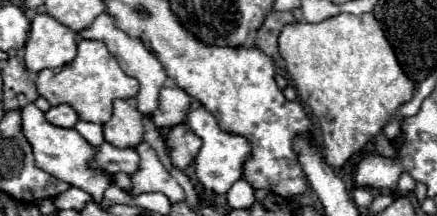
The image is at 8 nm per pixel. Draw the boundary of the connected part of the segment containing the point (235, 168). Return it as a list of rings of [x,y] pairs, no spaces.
[[[196,105],[186,113],[186,125],[202,139],[202,147],[194,159],[194,171],[198,181],[204,185],[206,191],[224,195],[230,189],[230,185],[242,177],[242,163],[250,157],[250,143],[240,135],[224,133],[218,127],[214,115],[210,115],[210,111],[206,111],[204,105]]]

